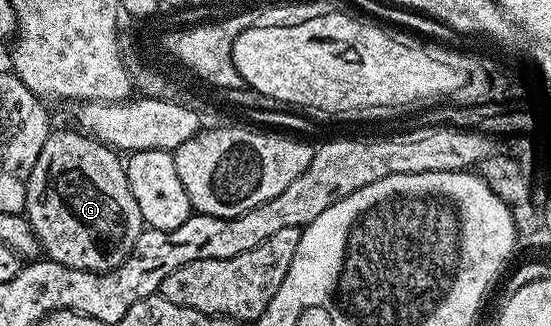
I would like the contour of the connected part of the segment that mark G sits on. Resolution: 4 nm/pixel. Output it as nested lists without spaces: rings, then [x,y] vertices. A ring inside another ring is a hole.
[[[54,129],[50,133],[49,138],[43,144],[43,152],[39,152],[39,160],[35,160],[35,168],[29,177],[23,213],[29,219],[29,229],[32,230],[37,238],[40,249],[42,251],[46,250],[49,253],[46,254],[48,261],[58,262],[67,268],[106,272],[119,268],[133,254],[133,249],[143,229],[141,213],[139,212],[139,204],[135,204],[135,196],[131,196],[131,184],[125,175],[125,162],[123,161],[122,155],[114,150],[112,146],[106,146],[104,142],[98,142],[88,136],[82,136],[80,133],[77,134],[68,134],[65,130],[57,129]]]

